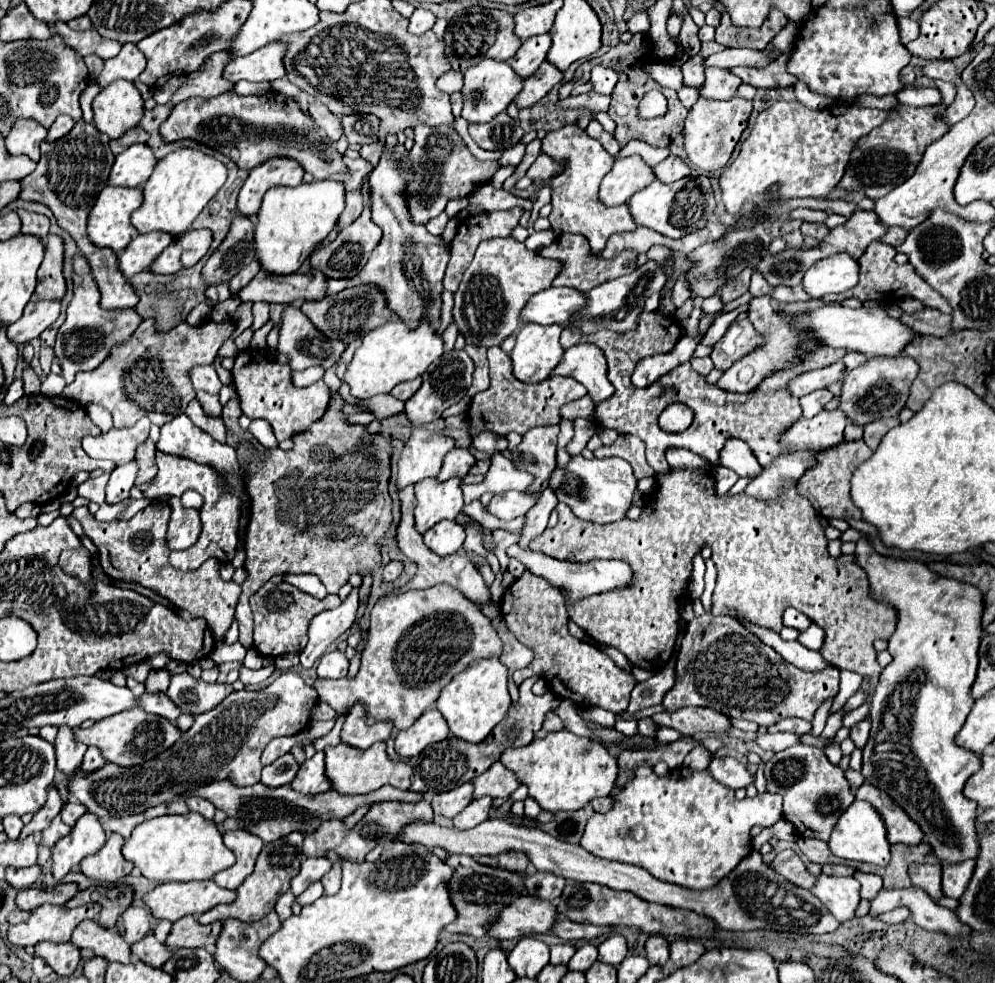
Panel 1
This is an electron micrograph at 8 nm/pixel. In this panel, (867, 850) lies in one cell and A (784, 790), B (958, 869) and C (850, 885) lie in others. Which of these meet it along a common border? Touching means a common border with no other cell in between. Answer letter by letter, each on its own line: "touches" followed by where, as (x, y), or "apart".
A: touches (838, 820)
B: apart
C: apart

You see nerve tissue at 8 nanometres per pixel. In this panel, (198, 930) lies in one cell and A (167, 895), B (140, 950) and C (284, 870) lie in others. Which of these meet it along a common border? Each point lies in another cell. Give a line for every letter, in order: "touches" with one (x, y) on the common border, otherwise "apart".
A: touches (185, 916)
B: touches (169, 946)
C: touches (209, 922)

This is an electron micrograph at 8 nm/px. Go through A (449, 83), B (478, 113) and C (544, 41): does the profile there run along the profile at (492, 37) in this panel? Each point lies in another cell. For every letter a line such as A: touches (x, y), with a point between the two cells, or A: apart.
A: touches (457, 70)
B: touches (483, 58)
C: touches (516, 51)

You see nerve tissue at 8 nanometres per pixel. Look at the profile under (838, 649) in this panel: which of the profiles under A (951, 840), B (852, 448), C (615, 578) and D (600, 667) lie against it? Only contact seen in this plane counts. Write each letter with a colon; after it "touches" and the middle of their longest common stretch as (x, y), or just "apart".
A: touches (877, 598)
B: touches (807, 499)
C: touches (597, 559)
D: touches (565, 603)

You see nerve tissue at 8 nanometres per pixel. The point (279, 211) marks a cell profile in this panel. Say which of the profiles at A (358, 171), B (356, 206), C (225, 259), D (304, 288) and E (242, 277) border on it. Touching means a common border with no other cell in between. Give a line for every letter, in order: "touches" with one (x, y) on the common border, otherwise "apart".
A: touches (339, 180)
B: touches (343, 208)
C: touches (254, 237)
D: touches (277, 274)
E: touches (258, 262)

